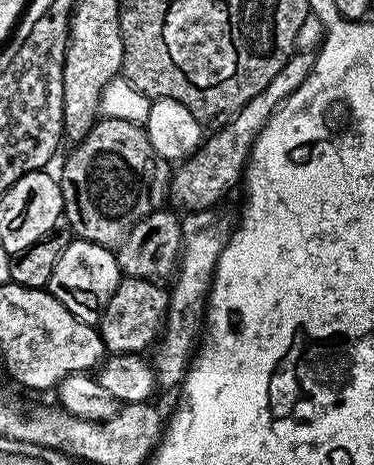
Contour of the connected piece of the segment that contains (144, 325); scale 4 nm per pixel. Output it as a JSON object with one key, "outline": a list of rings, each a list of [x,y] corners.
{"outline":[[[124,277],[120,281],[117,292],[109,296],[109,304],[105,304],[101,320],[97,323],[99,334],[103,338],[104,347],[111,354],[143,354],[150,351],[157,341],[157,335],[162,331],[167,316],[167,299],[169,297],[166,289],[162,290],[158,281],[150,278]]]}

